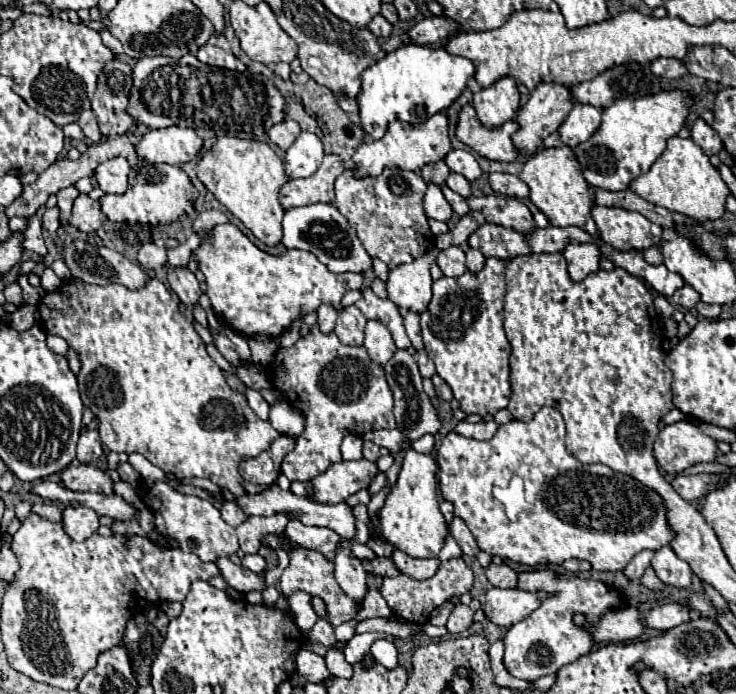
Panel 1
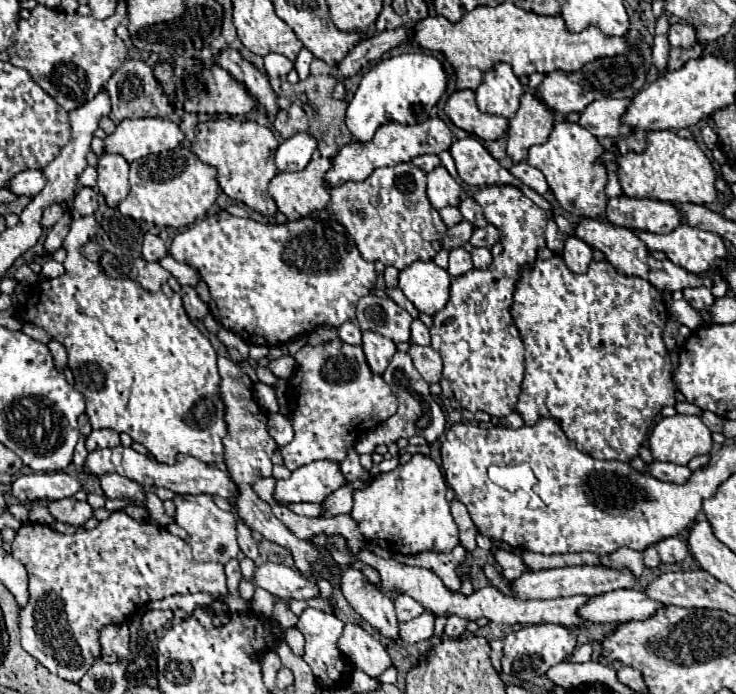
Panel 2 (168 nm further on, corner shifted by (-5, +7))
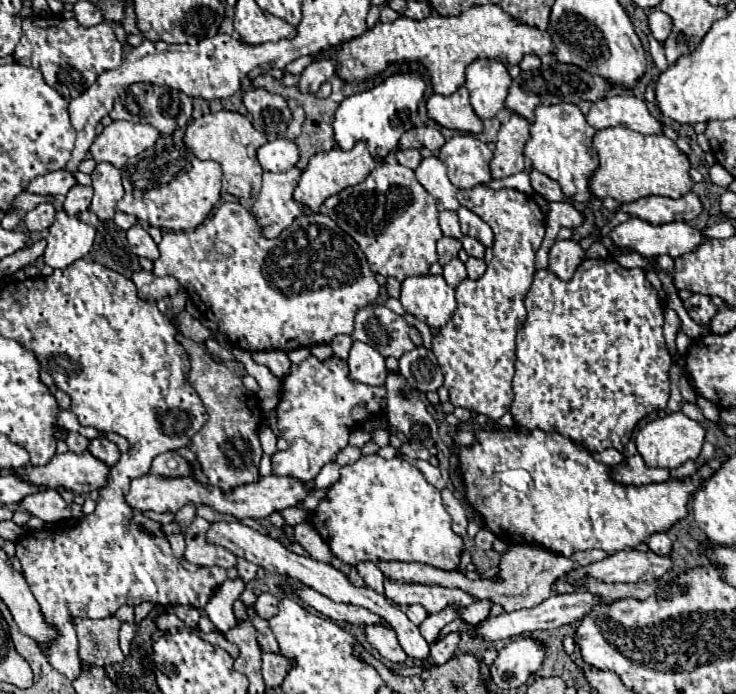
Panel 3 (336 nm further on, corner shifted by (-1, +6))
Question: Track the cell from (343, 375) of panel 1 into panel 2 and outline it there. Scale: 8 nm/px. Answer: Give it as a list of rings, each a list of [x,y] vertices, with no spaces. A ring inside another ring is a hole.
[[[335,338],[319,346],[309,346],[309,344],[303,346],[295,354],[295,360],[297,360],[297,372],[289,380],[289,388],[291,388],[289,390],[289,408],[291,408],[289,420],[293,424],[295,438],[287,446],[281,448],[285,468],[297,470],[315,460],[331,460],[337,464],[343,462],[361,434],[385,422],[397,412],[397,398],[393,396],[385,380],[371,372],[361,346],[349,346],[349,344],[343,344],[339,338]]]

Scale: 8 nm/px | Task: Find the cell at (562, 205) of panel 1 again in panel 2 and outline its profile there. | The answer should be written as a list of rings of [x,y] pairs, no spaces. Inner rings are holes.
[[[555,118],[549,140],[545,144],[531,146],[527,162],[545,174],[547,184],[563,210],[579,214],[583,218],[601,218],[607,204],[607,196],[603,192],[607,184],[607,170],[603,168],[603,164],[599,164],[599,156],[603,156],[603,152],[605,148],[601,146],[601,142],[581,124]]]

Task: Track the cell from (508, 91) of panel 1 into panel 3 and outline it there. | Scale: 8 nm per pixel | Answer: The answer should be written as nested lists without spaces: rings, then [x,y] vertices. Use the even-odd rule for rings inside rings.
[[[477,59],[467,67],[465,77],[467,77],[465,87],[469,89],[469,95],[471,95],[471,107],[481,119],[493,119],[497,115],[497,111],[505,109],[505,99],[507,99],[507,93],[511,87],[511,75],[501,61]]]

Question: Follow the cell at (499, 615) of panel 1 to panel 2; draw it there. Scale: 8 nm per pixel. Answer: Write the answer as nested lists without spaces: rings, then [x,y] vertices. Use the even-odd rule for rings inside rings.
[[[599,564],[599,566],[565,566],[565,568],[553,568],[553,570],[541,570],[541,572],[525,572],[521,578],[513,580],[517,598],[537,598],[537,600],[575,596],[575,594],[597,596],[597,594],[605,594],[605,592],[611,592],[617,588],[635,588],[635,586],[637,586],[637,580],[631,570],[607,568],[603,564]]]

